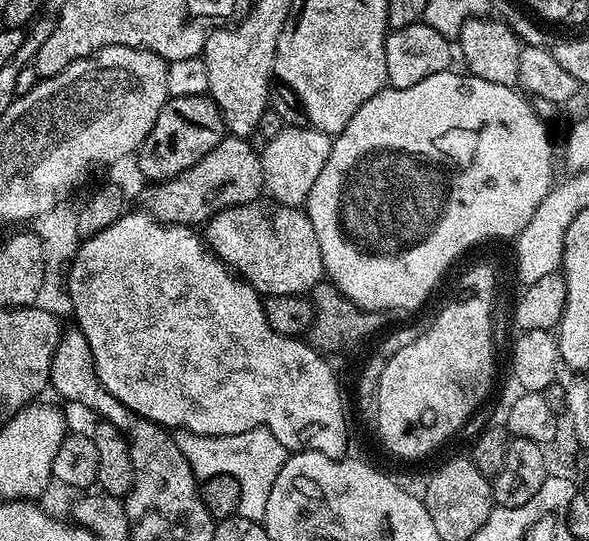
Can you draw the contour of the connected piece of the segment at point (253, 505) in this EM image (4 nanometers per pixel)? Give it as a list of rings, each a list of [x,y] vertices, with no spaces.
[[[185,429],[175,430],[178,451],[186,455],[186,463],[201,481],[214,475],[234,475],[242,487],[239,516],[251,521],[263,522],[266,515],[266,502],[270,500],[270,491],[274,488],[274,479],[278,479],[278,471],[282,471],[284,460],[290,456],[289,450],[274,439],[269,429],[251,429],[238,435],[222,435],[221,437],[203,437]]]

